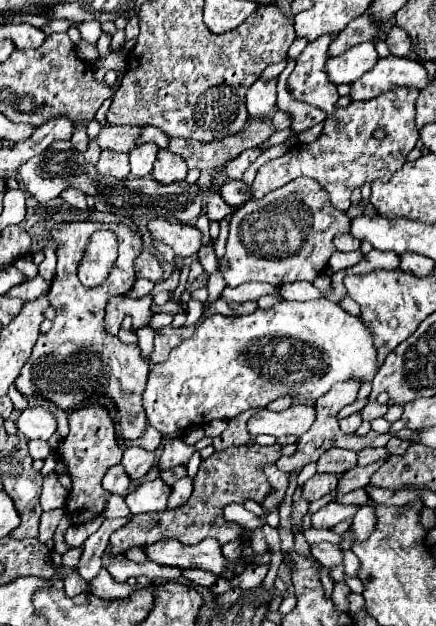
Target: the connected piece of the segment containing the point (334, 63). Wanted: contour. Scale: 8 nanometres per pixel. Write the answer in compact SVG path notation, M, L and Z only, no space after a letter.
M363 42L349 48L349 52L341 56L329 58L325 64L325 72L327 78L339 86L357 80L367 70L371 70L373 64L377 64L377 52L373 48L373 42Z

